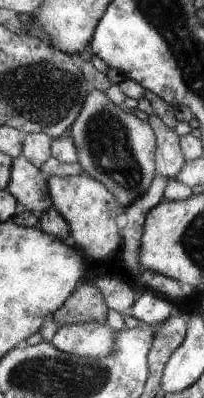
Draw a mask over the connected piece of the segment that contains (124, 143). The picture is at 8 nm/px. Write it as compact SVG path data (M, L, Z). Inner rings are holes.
M91 88L86 102L68 135L77 148L78 167L101 184L106 184L126 208L145 194L157 175L155 133L135 114L119 110L106 91Z

